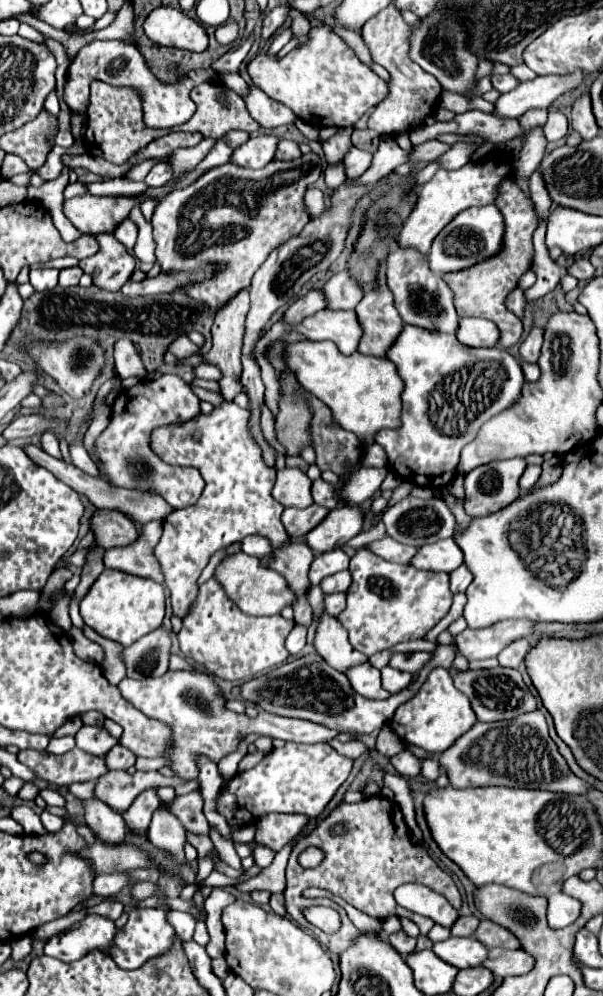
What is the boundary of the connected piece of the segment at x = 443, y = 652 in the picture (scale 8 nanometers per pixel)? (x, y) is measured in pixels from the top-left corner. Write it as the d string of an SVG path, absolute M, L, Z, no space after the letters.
M437 645L431 663L427 663L418 672L418 679L411 685L411 688L394 694L393 697L389 697L385 701L371 701L371 699L365 699L363 695L357 695L357 691L353 691L353 687L349 683L343 683L343 681L347 681L345 675L339 673L337 669L329 667L325 663L325 659L321 659L321 655L317 655L317 653L303 655L291 663L277 667L275 671L267 673L259 679L247 681L245 685L241 685L241 699L253 701L261 709L275 713L275 715L307 719L307 721L325 725L329 729L335 729L339 733L349 733L349 735L361 737L361 735L369 735L373 731L379 731L381 727L391 723L395 709L418 693L423 681L427 679L427 673L433 667L443 665L445 669L449 669L453 663L451 661L451 649L453 649L453 657L455 657L457 655L455 645Z

